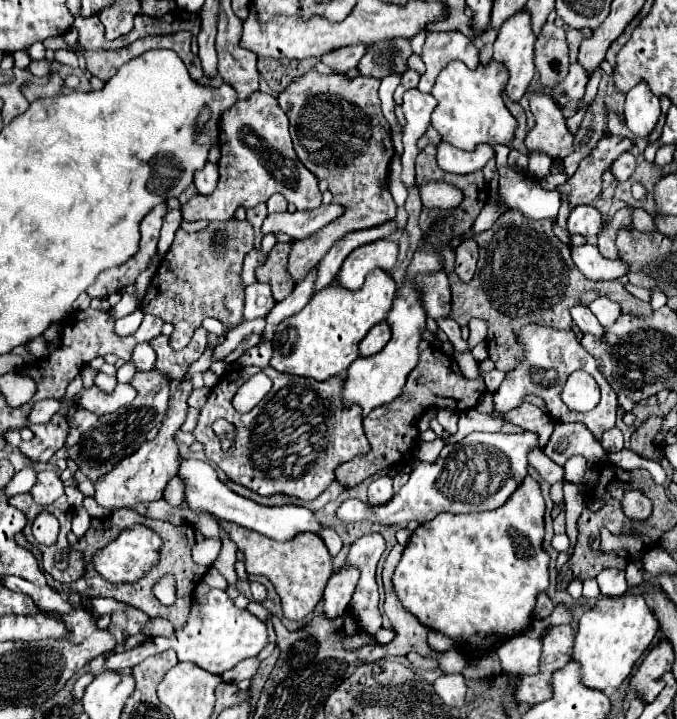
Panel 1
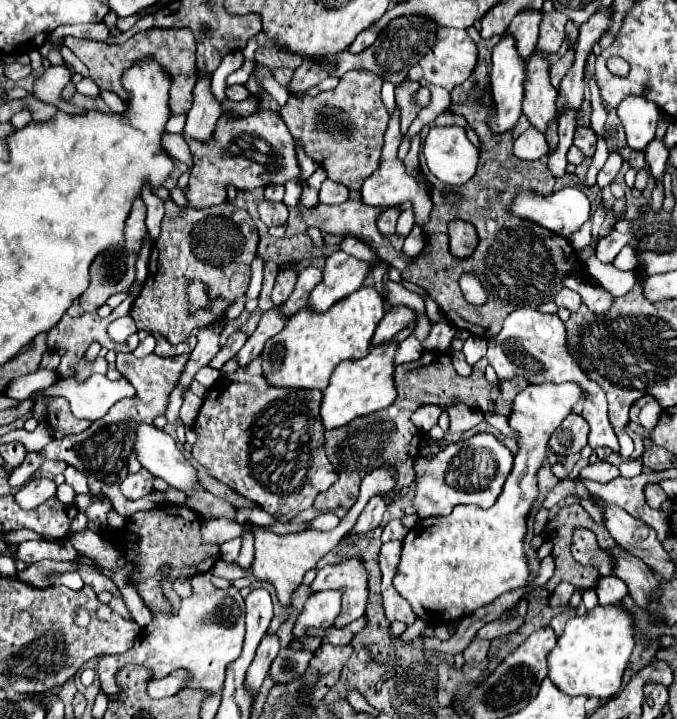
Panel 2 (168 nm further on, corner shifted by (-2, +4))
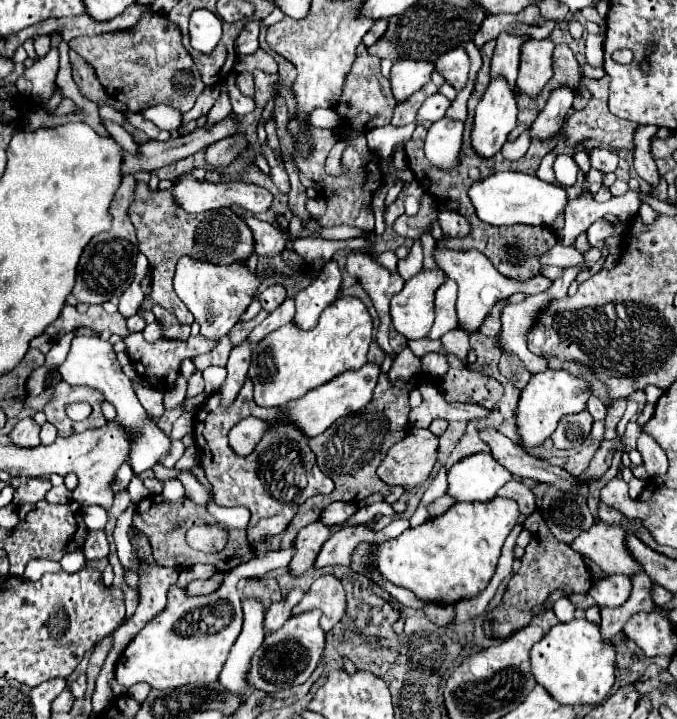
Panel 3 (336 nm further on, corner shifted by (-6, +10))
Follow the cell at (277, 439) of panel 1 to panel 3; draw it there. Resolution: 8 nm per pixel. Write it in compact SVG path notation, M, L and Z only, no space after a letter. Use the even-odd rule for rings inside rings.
M246 380L232 406L220 406L220 396L212 394L206 406L194 414L194 436L200 448L200 464L206 472L206 478L214 486L214 500L220 506L246 506L252 512L246 536L250 546L268 536L284 532L300 504L304 504L308 498L316 494L330 494L334 490L334 482L316 468L316 458L308 448L308 438L292 424L274 422L256 450L246 458L240 458L232 452L228 446L228 430L234 424L246 416L274 420L276 412L278 408L262 408L254 404L252 382Z

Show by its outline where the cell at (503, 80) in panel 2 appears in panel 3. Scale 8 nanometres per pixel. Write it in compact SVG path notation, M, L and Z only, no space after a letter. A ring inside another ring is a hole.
M494 78L476 106L470 144L480 158L492 158L500 152L510 130L516 126L516 98L504 78Z

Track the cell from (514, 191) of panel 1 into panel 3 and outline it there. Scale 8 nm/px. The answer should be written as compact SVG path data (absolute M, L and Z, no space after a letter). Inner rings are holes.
M436 92L432 98L428 96L428 100L424 100L424 104L420 106L420 110L416 114L414 124L422 124L424 120L436 122L436 120L444 118L444 114L446 114L448 108L450 108L450 100L446 96L442 96L440 92Z

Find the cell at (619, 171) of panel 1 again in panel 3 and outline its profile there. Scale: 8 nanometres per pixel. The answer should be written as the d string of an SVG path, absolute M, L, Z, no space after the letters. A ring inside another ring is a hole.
M590 170L586 176L584 176L584 184L582 184L582 192L590 192L590 194L596 194L598 190L600 190L600 186L602 186L602 172L598 172L598 170Z

